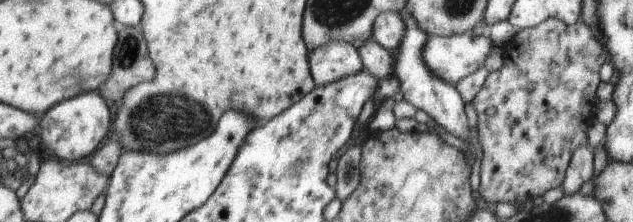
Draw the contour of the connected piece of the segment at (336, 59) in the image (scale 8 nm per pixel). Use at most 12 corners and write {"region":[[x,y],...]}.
{"region":[[331,41],[308,56],[316,86],[364,70],[350,42]]}

